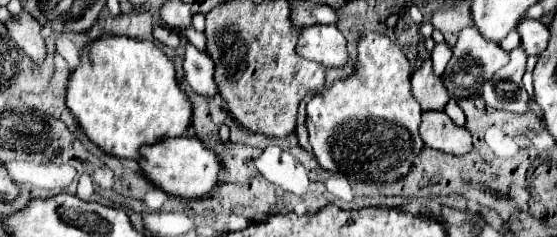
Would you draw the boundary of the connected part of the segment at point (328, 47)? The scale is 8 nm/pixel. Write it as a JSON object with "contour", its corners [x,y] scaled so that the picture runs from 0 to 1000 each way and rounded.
{"contour":[[[560,105],[546,122],[531,224],[582,283],[618,283],[625,257],[621,165],[600,105]]]}

